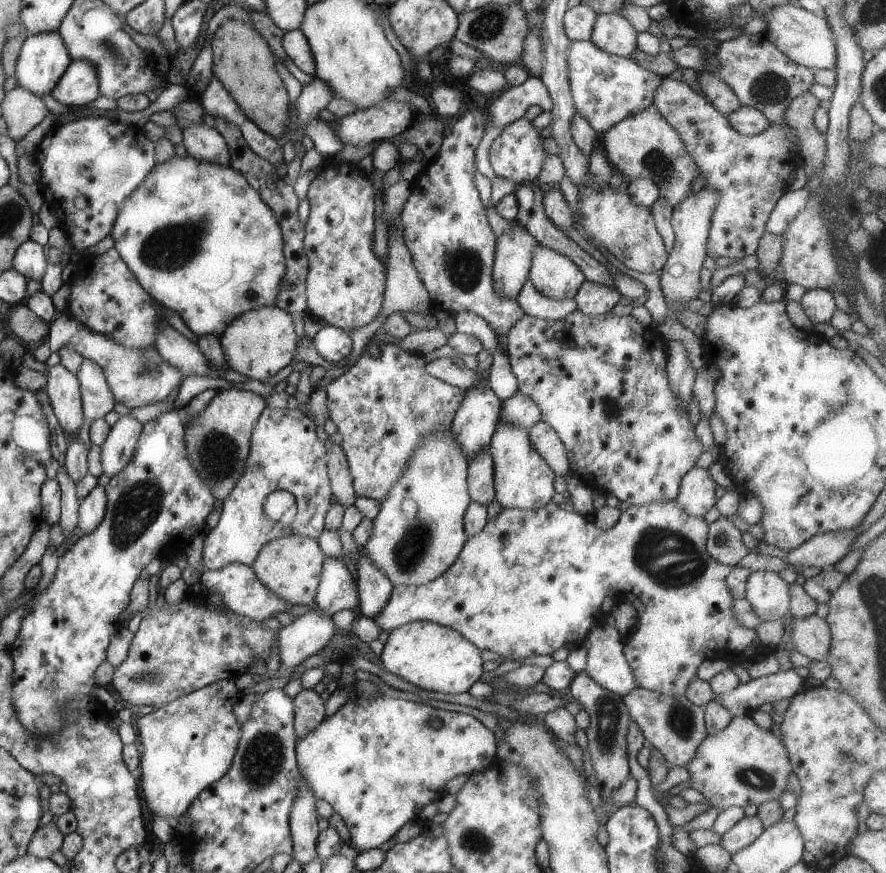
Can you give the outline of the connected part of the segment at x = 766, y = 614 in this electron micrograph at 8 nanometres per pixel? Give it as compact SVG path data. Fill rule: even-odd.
M750 571L744 599L761 621L781 620L789 614L788 584L773 571Z

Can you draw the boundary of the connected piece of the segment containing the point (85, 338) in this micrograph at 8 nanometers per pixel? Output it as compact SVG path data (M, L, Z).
M66 311L57 313L48 327L45 340L51 352L59 350L64 343L71 343L83 359L92 360L99 366L114 401L123 404L129 410L173 397L183 380L180 370L170 365L156 349L123 347L103 334L91 332L86 326L80 325L80 322L68 316Z

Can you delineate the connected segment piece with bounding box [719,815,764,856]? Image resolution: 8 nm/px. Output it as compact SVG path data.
M757 815L746 816L735 822L725 833L722 834L721 845L730 856L740 848L753 842L764 829L763 823Z

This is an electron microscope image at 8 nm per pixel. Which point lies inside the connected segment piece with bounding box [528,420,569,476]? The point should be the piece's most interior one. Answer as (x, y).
(544, 440)

